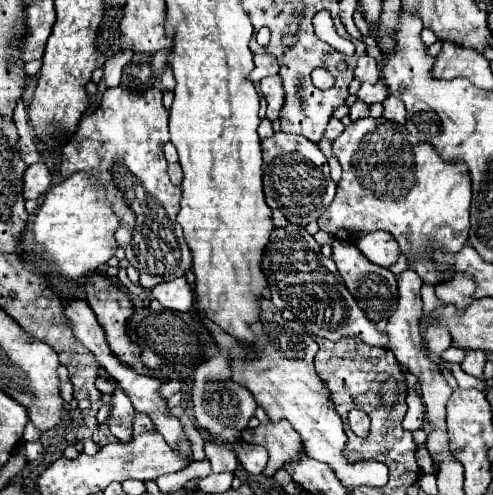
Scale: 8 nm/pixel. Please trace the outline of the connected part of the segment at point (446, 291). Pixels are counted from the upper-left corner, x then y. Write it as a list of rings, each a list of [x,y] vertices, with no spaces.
[[[459,275],[459,277],[455,277],[451,283],[447,283],[447,285],[437,285],[435,291],[437,291],[437,297],[439,297],[441,301],[451,303],[451,305],[455,305],[457,309],[465,309],[465,305],[469,305],[471,299],[475,299],[475,297],[473,297],[475,281]]]

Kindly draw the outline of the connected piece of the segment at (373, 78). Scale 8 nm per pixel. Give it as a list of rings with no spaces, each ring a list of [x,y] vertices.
[[[363,55],[359,57],[357,61],[357,67],[355,67],[355,79],[359,79],[361,83],[367,81],[367,83],[377,83],[379,81],[379,67],[377,67],[377,61],[369,55]]]

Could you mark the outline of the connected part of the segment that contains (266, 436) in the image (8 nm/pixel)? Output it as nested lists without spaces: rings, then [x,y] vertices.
[[[279,421],[277,425],[259,425],[257,429],[245,429],[243,441],[263,445],[267,449],[269,463],[267,469],[263,469],[265,477],[273,477],[287,463],[299,461],[299,453],[303,449],[299,433],[295,433],[295,429],[287,425],[287,421]]]

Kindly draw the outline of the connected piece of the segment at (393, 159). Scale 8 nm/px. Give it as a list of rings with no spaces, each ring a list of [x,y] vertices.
[[[365,117],[353,121],[333,143],[333,155],[343,167],[343,177],[337,183],[337,195],[333,203],[317,221],[321,231],[331,233],[341,241],[351,241],[353,237],[361,237],[373,231],[369,211],[379,211],[379,229],[389,231],[399,241],[401,251],[403,255],[407,255],[411,269],[415,269],[425,283],[437,285],[439,271],[431,261],[431,251],[459,251],[467,243],[471,205],[471,179],[467,175],[467,165],[463,165],[463,161],[443,161],[443,157],[439,157],[439,153],[435,153],[429,143],[413,141],[411,133],[407,133],[403,125],[387,121],[385,117]]]

